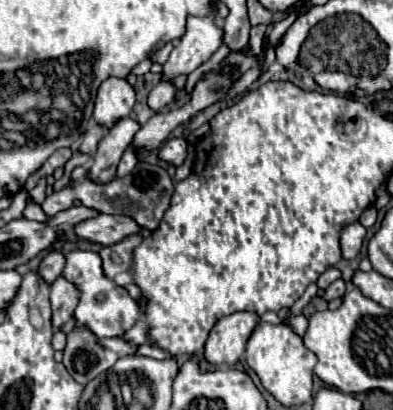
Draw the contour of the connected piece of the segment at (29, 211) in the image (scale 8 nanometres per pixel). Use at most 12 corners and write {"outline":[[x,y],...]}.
{"outline":[[27,197],[27,207],[23,211],[25,219],[47,221],[41,205]]}

